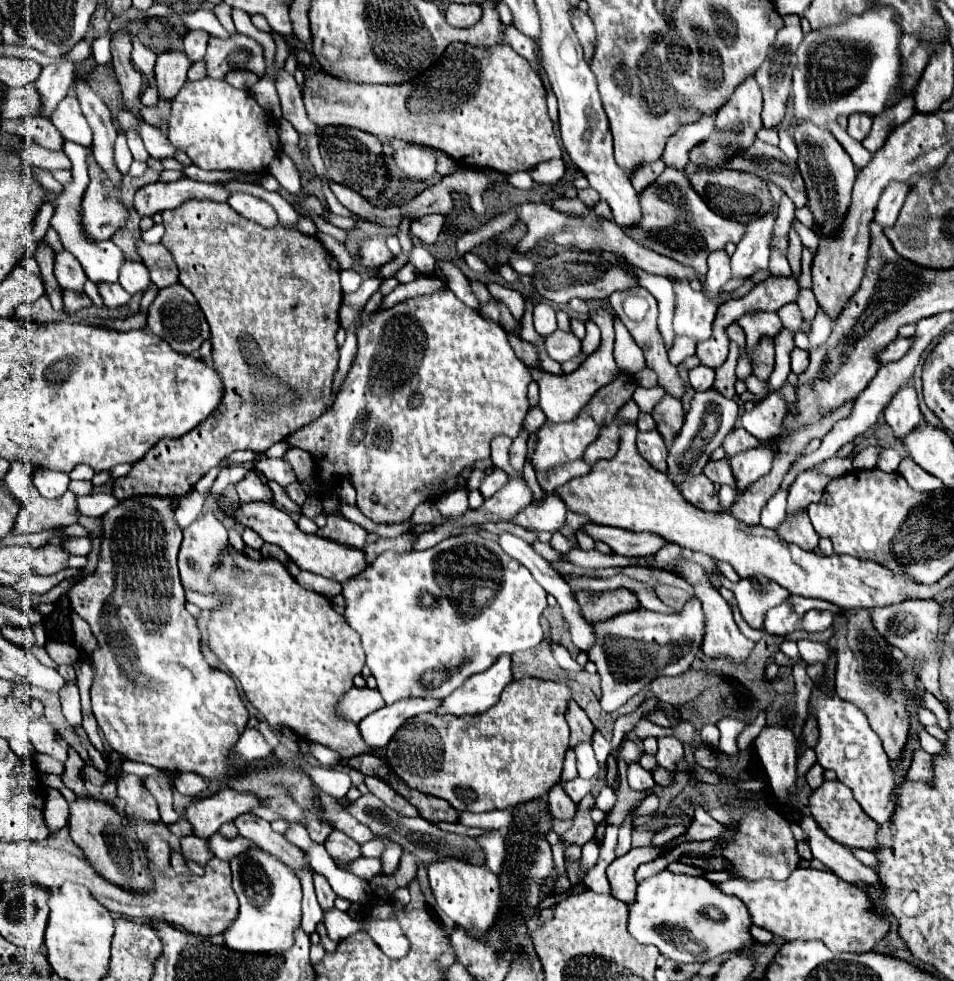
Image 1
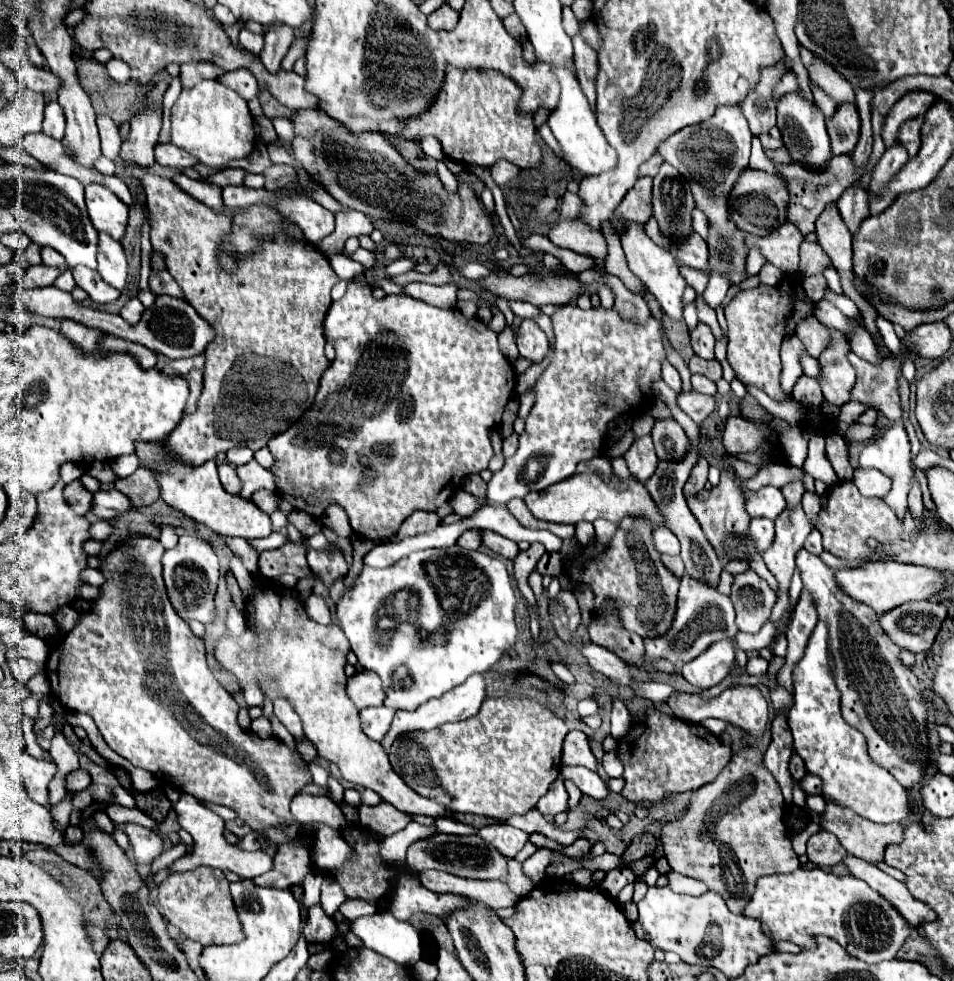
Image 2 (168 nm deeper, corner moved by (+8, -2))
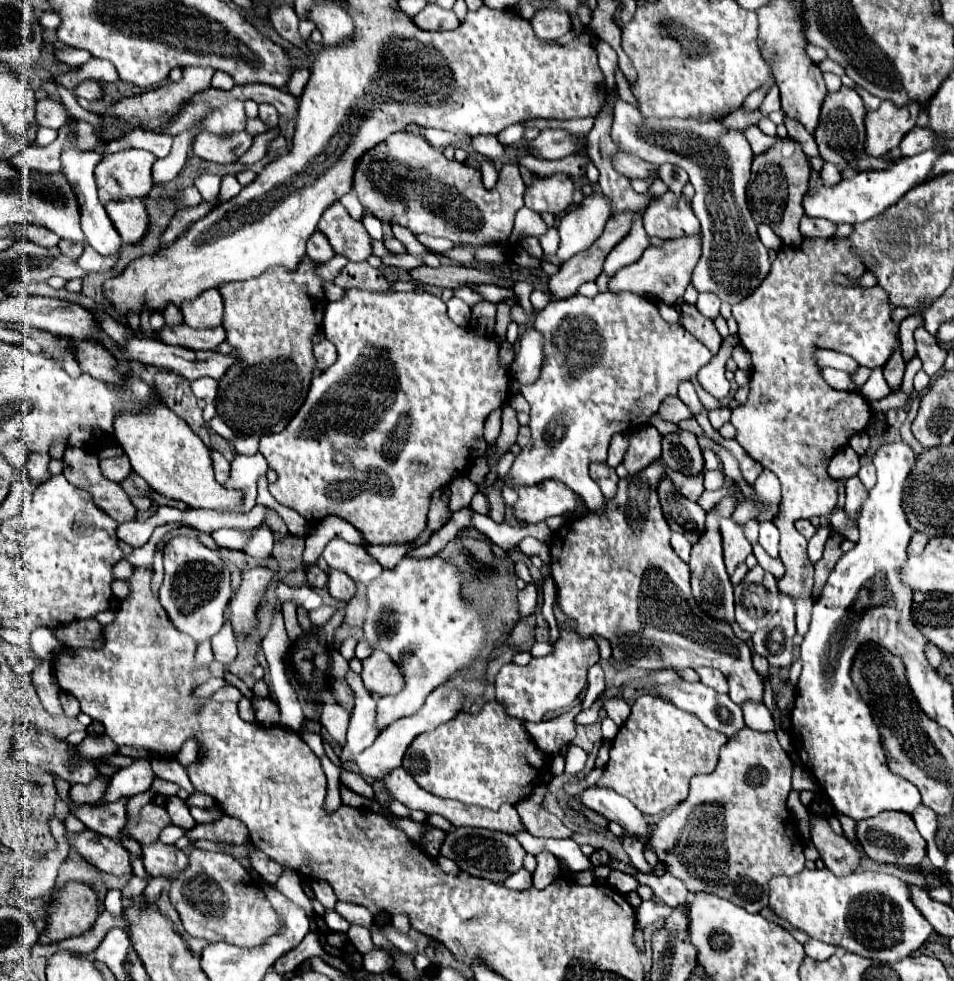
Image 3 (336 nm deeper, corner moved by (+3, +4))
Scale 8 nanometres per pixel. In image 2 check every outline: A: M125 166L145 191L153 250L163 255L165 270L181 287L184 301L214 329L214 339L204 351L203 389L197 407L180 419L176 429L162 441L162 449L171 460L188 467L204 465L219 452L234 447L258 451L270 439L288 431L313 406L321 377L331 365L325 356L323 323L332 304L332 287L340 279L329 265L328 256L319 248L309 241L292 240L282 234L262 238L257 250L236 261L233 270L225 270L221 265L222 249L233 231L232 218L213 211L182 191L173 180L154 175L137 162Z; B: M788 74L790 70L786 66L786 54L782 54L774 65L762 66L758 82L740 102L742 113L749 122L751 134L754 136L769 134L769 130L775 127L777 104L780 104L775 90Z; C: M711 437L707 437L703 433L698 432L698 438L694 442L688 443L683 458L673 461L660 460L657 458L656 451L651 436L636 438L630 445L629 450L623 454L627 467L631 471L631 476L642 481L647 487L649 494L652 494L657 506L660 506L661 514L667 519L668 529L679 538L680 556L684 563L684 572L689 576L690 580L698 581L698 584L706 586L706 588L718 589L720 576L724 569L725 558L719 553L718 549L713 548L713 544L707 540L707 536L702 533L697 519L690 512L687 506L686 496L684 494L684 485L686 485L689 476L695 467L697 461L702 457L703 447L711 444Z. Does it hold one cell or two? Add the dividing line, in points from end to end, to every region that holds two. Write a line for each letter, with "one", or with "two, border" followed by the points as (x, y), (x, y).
A: one
B: one
C: two, border (660, 460), (653, 472), (644, 484)

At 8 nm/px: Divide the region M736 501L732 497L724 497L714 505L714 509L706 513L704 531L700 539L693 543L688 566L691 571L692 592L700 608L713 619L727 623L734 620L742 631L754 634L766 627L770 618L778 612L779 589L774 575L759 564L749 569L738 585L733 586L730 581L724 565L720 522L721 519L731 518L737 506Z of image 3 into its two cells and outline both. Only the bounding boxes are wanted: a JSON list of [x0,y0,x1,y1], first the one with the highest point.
[[688,497,737,623],[733,564,779,633]]

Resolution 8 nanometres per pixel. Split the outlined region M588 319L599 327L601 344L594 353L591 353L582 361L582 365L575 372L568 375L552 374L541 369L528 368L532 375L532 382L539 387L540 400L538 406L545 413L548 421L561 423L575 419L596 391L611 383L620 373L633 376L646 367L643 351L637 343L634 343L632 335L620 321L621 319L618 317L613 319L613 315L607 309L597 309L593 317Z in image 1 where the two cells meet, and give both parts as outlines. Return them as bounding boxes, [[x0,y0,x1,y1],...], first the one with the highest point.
[[528,309,621,423],[613,317,646,374]]

